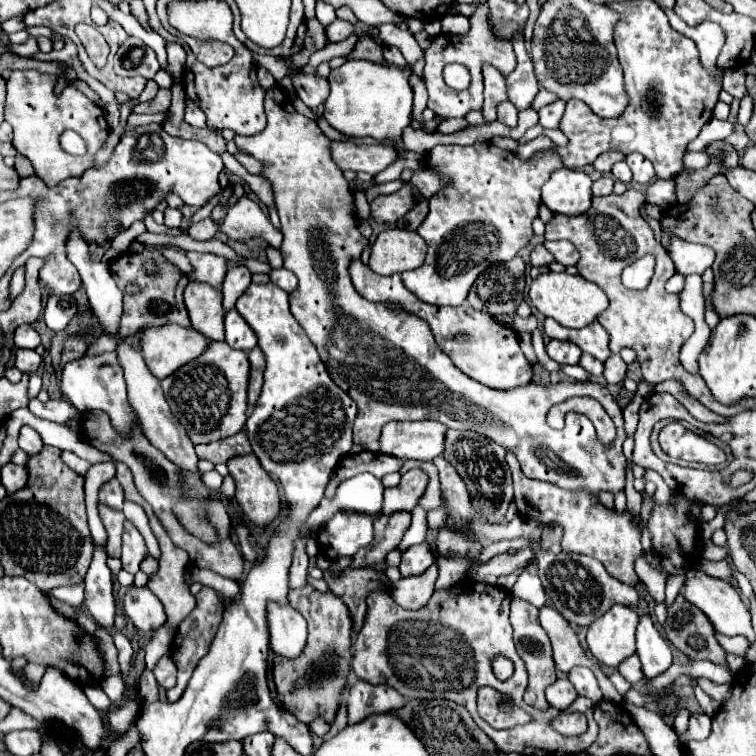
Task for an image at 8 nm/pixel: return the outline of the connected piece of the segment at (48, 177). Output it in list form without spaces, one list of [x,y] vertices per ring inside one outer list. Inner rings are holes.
[[[12,71],[8,79],[8,95],[6,95],[6,111],[4,117],[14,129],[12,145],[18,153],[28,157],[36,169],[36,175],[48,187],[56,187],[62,179],[80,177],[92,165],[92,157],[108,137],[108,125],[104,113],[98,105],[94,105],[84,93],[80,93],[74,85],[66,85],[66,89],[56,95],[54,87],[58,77],[44,75],[38,71]],[[72,129],[82,135],[88,145],[88,153],[84,157],[72,157],[60,147],[60,135]]]

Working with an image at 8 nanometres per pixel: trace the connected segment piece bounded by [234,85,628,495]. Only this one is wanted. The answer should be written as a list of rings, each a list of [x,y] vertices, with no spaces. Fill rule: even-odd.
[[[278,85],[266,91],[266,115],[268,115],[268,125],[262,133],[254,137],[236,135],[234,143],[240,151],[262,161],[264,169],[260,175],[266,177],[266,181],[272,187],[274,205],[282,223],[284,241],[280,253],[284,257],[284,267],[298,277],[298,287],[290,295],[290,309],[296,321],[310,337],[310,341],[316,345],[320,359],[324,361],[332,381],[342,391],[346,391],[358,405],[358,415],[354,421],[354,443],[366,445],[368,451],[378,451],[378,437],[384,423],[432,419],[436,407],[442,407],[442,425],[450,429],[470,429],[476,433],[484,433],[486,437],[492,437],[492,441],[504,445],[508,451],[512,451],[518,457],[524,475],[532,479],[548,481],[562,489],[588,491],[592,495],[598,495],[600,491],[608,491],[608,493],[624,491],[628,461],[622,453],[622,443],[626,439],[626,431],[624,431],[622,409],[618,407],[610,391],[598,383],[578,383],[578,381],[576,383],[562,381],[556,385],[528,383],[524,387],[514,387],[508,391],[486,387],[464,375],[452,363],[452,359],[446,353],[442,353],[442,349],[436,345],[424,321],[416,321],[416,317],[408,317],[408,313],[396,313],[396,309],[388,309],[388,305],[364,301],[364,297],[360,297],[352,289],[352,281],[348,277],[348,259],[360,257],[362,249],[368,245],[368,239],[358,231],[358,223],[352,221],[352,213],[348,213],[348,201],[352,201],[350,183],[344,179],[342,171],[332,161],[332,157],[328,157],[328,137],[318,129],[318,125],[312,119],[292,109],[290,99]],[[380,395],[400,395],[404,399],[396,399],[396,403],[388,403],[386,399],[380,399]],[[576,395],[594,397],[598,403],[604,405],[606,413],[612,417],[618,431],[616,439],[610,445],[602,445],[596,437],[591,421],[576,412],[566,415],[562,431],[552,431],[552,427],[548,427],[546,423],[548,409]]]

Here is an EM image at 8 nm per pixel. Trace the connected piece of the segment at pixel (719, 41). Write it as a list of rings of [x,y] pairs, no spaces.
[[[664,9],[664,13],[668,15],[670,25],[672,25],[676,31],[680,31],[682,35],[690,37],[690,39],[696,43],[696,47],[698,47],[698,51],[700,51],[700,61],[702,61],[702,65],[704,65],[708,71],[714,71],[714,69],[716,69],[716,57],[718,57],[718,53],[720,53],[720,49],[722,49],[722,45],[724,45],[724,33],[722,33],[722,28],[718,27],[716,23],[709,21],[690,27],[690,25],[686,25],[686,23],[674,13],[674,9]]]

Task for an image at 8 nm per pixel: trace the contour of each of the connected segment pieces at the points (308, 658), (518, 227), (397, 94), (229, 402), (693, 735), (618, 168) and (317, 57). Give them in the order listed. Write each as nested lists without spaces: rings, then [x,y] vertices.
[[[310,585],[290,591],[288,603],[292,607],[298,607],[298,611],[308,621],[308,643],[300,657],[272,659],[272,675],[278,699],[288,713],[292,713],[298,721],[306,725],[316,717],[332,723],[340,707],[340,695],[346,689],[348,675],[352,671],[352,615],[338,595],[321,593]]]
[[[492,143],[460,145],[436,145],[428,157],[426,167],[452,177],[452,187],[440,191],[430,199],[430,213],[418,227],[418,235],[428,245],[428,255],[422,267],[406,271],[402,275],[404,285],[424,303],[434,305],[460,305],[474,283],[474,279],[496,261],[510,261],[532,237],[532,221],[538,217],[540,187],[548,181],[552,171],[562,167],[556,153],[534,153],[532,159],[522,161],[510,151],[498,149]]]
[[[346,61],[342,67],[332,69],[330,95],[324,103],[324,119],[346,137],[372,137],[376,141],[392,139],[400,149],[402,129],[412,121],[412,89],[408,85],[408,71],[400,71],[394,65],[374,65],[370,61]]]
[[[214,341],[196,361],[160,381],[172,413],[184,427],[188,427],[188,435],[194,445],[212,443],[244,429],[248,409],[248,371],[250,365],[244,351],[236,351],[230,349],[228,343]]]
[[[696,713],[696,715],[690,715],[690,721],[688,721],[688,729],[684,733],[680,733],[680,741],[682,743],[688,743],[688,741],[700,741],[700,739],[706,739],[708,733],[710,733],[710,725],[712,725],[712,719],[706,715],[706,713]]]
[[[626,161],[616,163],[616,165],[612,167],[612,175],[614,175],[618,181],[622,181],[622,183],[630,183],[630,181],[632,181],[632,173],[630,173],[630,169],[626,167]]]
[[[358,35],[348,37],[348,39],[344,39],[342,43],[328,43],[328,45],[324,45],[324,49],[316,51],[316,53],[310,57],[310,65],[316,67],[316,65],[322,63],[322,61],[330,61],[330,59],[334,59],[334,57],[346,57],[348,53],[352,53],[356,41],[358,41]]]

